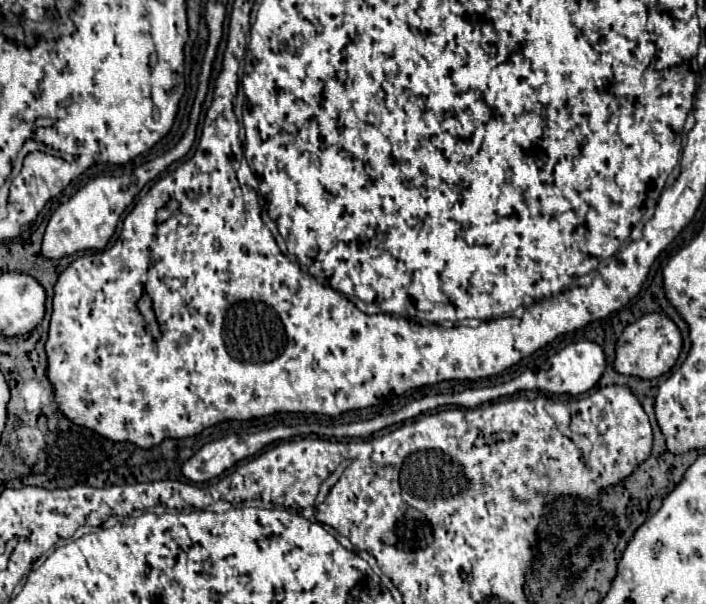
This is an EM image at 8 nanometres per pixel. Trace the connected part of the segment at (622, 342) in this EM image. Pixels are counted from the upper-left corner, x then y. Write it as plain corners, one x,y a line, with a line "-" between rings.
659,312
645,314
637,322
629,324
625,332
621,334
617,342
617,358
615,358
615,370
621,374
629,376
639,376
639,378
657,378
665,372
669,372
683,348
683,338
681,330
675,326
671,318

